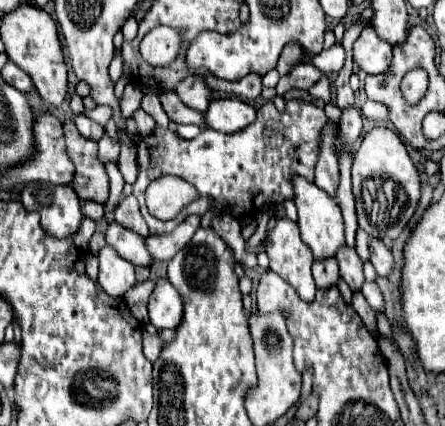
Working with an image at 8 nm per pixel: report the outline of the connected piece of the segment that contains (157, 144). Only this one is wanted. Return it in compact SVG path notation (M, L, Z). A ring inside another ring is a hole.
M289 100L285 112L279 112L273 102L263 104L257 110L257 122L233 134L203 128L197 138L185 140L177 132L157 126L153 134L141 136L137 144L137 182L133 184L133 196L139 200L141 214L149 224L149 234L159 236L167 232L165 222L153 218L145 206L145 190L161 174L179 176L193 184L199 192L199 198L181 210L179 224L191 214L205 214L209 208L209 198L215 198L215 208L219 214L231 214L235 218L257 212L267 200L279 204L293 198L289 178L293 174L303 174L313 180L313 162L317 162L317 134L325 122L327 116L323 114L323 108L305 100Z

